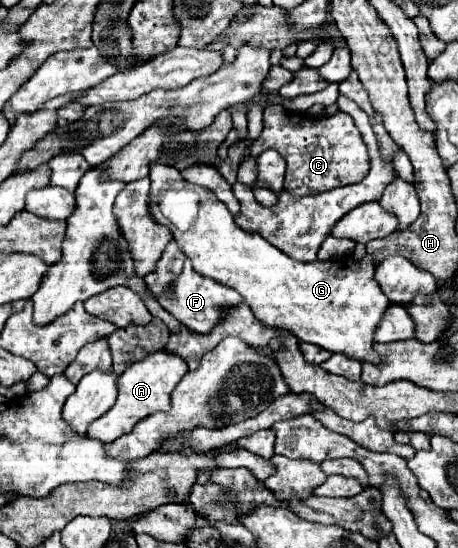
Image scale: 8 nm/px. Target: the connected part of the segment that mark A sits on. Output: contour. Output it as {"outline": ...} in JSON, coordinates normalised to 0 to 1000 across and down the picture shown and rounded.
{"outline":[[[360,641],[321,648],[312,659],[290,662],[260,688],[255,735],[229,757],[207,765],[207,772],[199,772],[199,779],[190,783],[190,797],[221,801],[225,808],[247,808],[251,801],[286,790],[295,772],[308,768],[312,761],[321,761],[321,757],[330,757],[338,750],[369,746],[373,743],[373,717],[391,703],[391,695],[400,692],[404,681],[408,681],[408,662],[400,662],[395,651],[360,644]]]}

